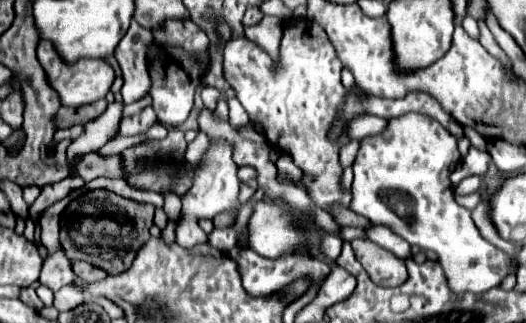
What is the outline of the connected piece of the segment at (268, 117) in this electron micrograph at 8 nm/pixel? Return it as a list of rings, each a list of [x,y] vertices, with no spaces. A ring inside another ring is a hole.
[[[293,19],[289,23],[289,27],[283,31],[277,61],[269,59],[267,53],[259,49],[255,43],[251,43],[247,37],[229,41],[223,55],[225,55],[223,61],[225,79],[237,91],[237,99],[241,101],[241,105],[245,107],[245,111],[253,121],[263,123],[267,141],[287,151],[293,157],[295,165],[303,169],[305,177],[301,179],[301,183],[309,189],[309,197],[321,209],[327,209],[327,205],[331,203],[349,207],[351,201],[351,193],[343,191],[339,185],[343,169],[337,157],[339,147],[345,145],[349,139],[345,133],[341,135],[339,145],[331,145],[327,139],[327,131],[331,127],[331,121],[335,119],[337,107],[343,109],[345,121],[355,113],[363,113],[363,109],[383,119],[391,119],[415,111],[437,119],[455,137],[463,135],[461,125],[449,113],[445,113],[441,105],[427,93],[409,93],[403,99],[383,99],[369,95],[365,99],[365,105],[357,101],[355,93],[347,97],[341,85],[341,61],[337,59],[331,41],[315,21]]]

